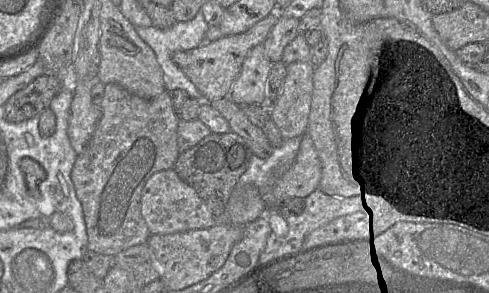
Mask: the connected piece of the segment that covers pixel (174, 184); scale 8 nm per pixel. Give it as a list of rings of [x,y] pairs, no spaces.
[[[174,169],[158,171],[147,180],[140,196],[140,211],[150,234],[203,229],[215,224],[215,218],[207,204]]]

